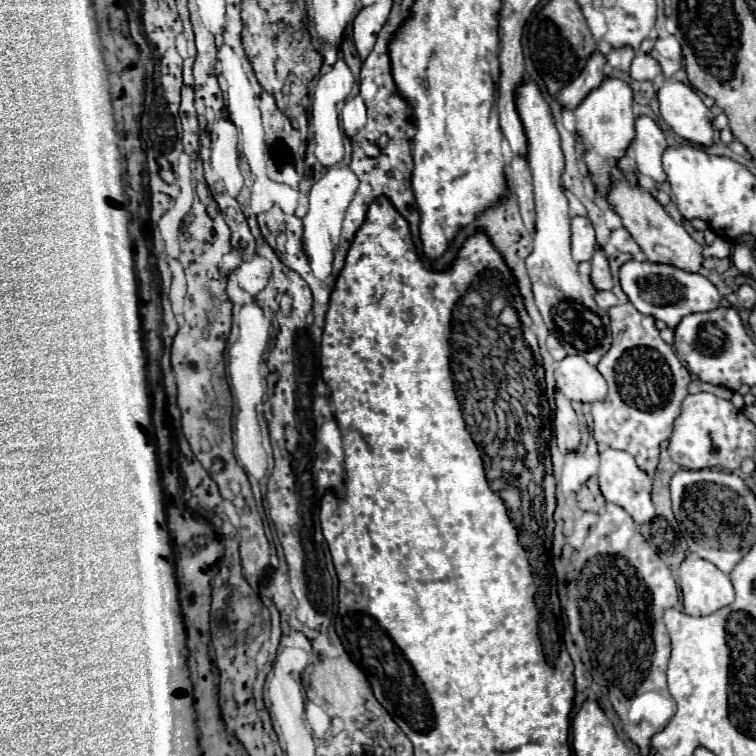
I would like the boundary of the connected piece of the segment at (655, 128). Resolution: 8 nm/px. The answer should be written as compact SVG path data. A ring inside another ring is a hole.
M639 115L635 119L635 139L629 145L629 151L633 153L639 171L653 177L657 183L665 181L665 171L661 167L661 153L665 147L667 143L659 125L651 117Z

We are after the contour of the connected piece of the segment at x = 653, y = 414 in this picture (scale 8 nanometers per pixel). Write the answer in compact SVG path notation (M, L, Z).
M631 303L615 305L607 313L611 319L613 345L597 369L609 385L609 395L593 403L593 435L597 443L631 453L637 467L653 475L659 461L659 445L671 437L673 421L679 415L679 405L687 395L691 377L675 351L659 337L653 317L641 315Z

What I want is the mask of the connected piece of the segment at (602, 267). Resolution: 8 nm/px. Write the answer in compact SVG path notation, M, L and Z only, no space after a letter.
M595 251L593 259L591 259L591 285L595 287L595 291L611 291L613 289L609 263L607 263L607 257L603 255L603 251Z

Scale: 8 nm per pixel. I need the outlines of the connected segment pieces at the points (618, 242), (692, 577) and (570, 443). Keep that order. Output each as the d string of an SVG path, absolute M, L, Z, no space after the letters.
M623 227L611 231L611 243L615 245L617 251L629 253L629 255L639 255L641 253L641 247L635 243L635 239L629 235L629 231L623 229Z
M695 553L683 559L679 567L679 585L685 613L693 617L711 615L735 601L729 575Z
M557 389L555 391L555 437L557 445L563 453L575 451L579 445L579 427L577 427L577 415L571 407L571 403L563 397L563 393Z

